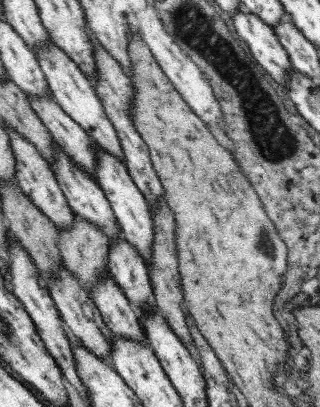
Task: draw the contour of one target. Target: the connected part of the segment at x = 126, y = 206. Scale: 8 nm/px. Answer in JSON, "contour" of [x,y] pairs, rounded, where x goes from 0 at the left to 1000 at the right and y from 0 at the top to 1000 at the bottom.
{"contour":[[[303,354],[294,359],[294,371],[300,373],[303,398],[303,428],[297,428],[303,452],[322,467],[325,482],[344,499],[384,585],[438,619],[444,636],[466,654],[478,607],[478,580],[484,580],[469,523],[472,509],[416,450],[409,432],[394,418],[394,408],[378,403],[378,391],[366,391],[363,383],[325,371],[325,364],[316,364]]]}

